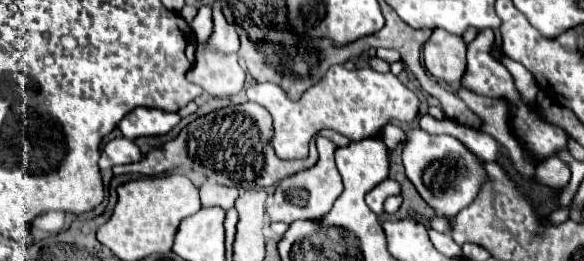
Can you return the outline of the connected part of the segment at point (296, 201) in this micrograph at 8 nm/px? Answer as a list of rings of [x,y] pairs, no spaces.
[[[319,137],[317,147],[319,147],[319,161],[311,169],[299,171],[277,183],[271,203],[267,203],[267,215],[271,217],[271,221],[283,221],[283,223],[293,223],[297,219],[317,221],[325,213],[331,211],[335,199],[341,195],[341,191],[343,191],[341,175],[335,167],[335,159],[333,159],[337,145],[327,137]]]

